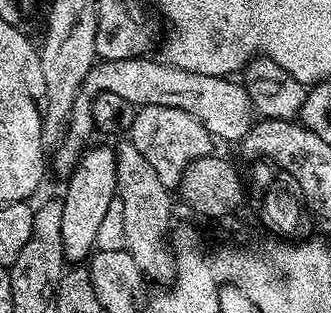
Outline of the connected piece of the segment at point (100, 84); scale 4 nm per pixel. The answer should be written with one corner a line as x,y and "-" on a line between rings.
150,56
136,57
134,59
100,60
92,66
83,80
83,86
75,98
72,111
66,124
66,135
55,147
52,160
55,170
62,176
71,175
79,160
84,142
82,140
93,130
92,102
100,93
117,94
130,101
135,106
158,105
166,102
168,98
168,64
164,61
150,59

